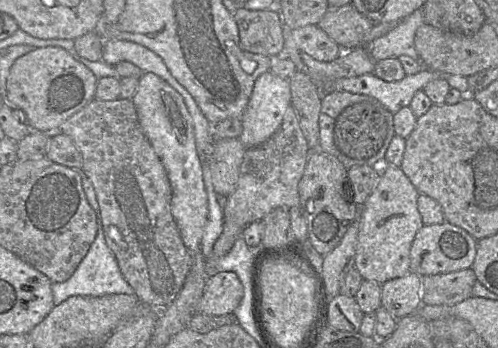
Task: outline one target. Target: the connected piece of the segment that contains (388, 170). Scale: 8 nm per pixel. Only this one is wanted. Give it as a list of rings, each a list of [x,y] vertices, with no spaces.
[[[383,162],[379,180],[366,202],[359,208],[360,229],[356,246],[355,268],[364,280],[380,285],[410,271],[410,249],[417,231],[423,226],[417,209],[419,192],[400,166]]]

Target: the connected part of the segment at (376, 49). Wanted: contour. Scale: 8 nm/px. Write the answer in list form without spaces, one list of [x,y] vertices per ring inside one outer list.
[[[416,9],[406,18],[399,21],[386,34],[364,47],[366,47],[374,61],[380,61],[389,57],[399,57],[400,55],[418,59],[414,47],[414,35],[421,24],[423,24],[422,10]]]

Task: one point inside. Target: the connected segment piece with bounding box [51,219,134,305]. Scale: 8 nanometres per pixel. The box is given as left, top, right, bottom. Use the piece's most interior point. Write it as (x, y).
(98, 274)

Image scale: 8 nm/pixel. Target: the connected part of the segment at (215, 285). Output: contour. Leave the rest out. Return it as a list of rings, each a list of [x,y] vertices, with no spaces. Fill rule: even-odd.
[[[221,272],[209,278],[198,303],[198,312],[210,316],[233,314],[241,304],[244,288],[234,272]]]

